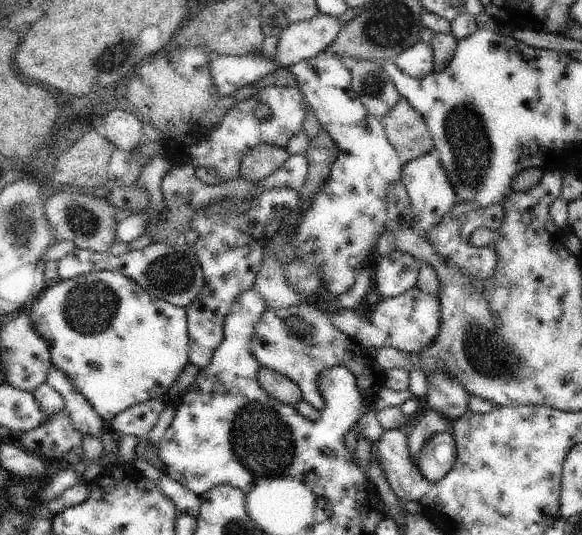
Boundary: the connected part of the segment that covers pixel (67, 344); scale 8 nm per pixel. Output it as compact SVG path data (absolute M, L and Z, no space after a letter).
M97 272L97 274L87 274L87 276L79 276L79 278L73 278L73 280L67 280L67 282L53 282L53 284L47 284L47 288L39 294L39 298L33 302L31 306L31 318L35 322L35 332L49 344L49 350L51 350L51 362L53 362L53 368L57 370L63 370L69 378L69 382L75 386L75 390L91 404L91 408L99 414L99 418L109 424L117 414L121 414L123 410L127 408L133 408L133 406L139 406L143 402L149 402L149 400L155 400L159 396L165 396L167 390L171 388L171 384L175 382L175 378L183 372L183 368L189 364L189 332L187 332L187 308L177 308L169 302L163 302L163 300L157 300L157 298L151 298L147 296L147 292L137 286L133 280L129 280L127 276L123 274L117 274L117 272Z

